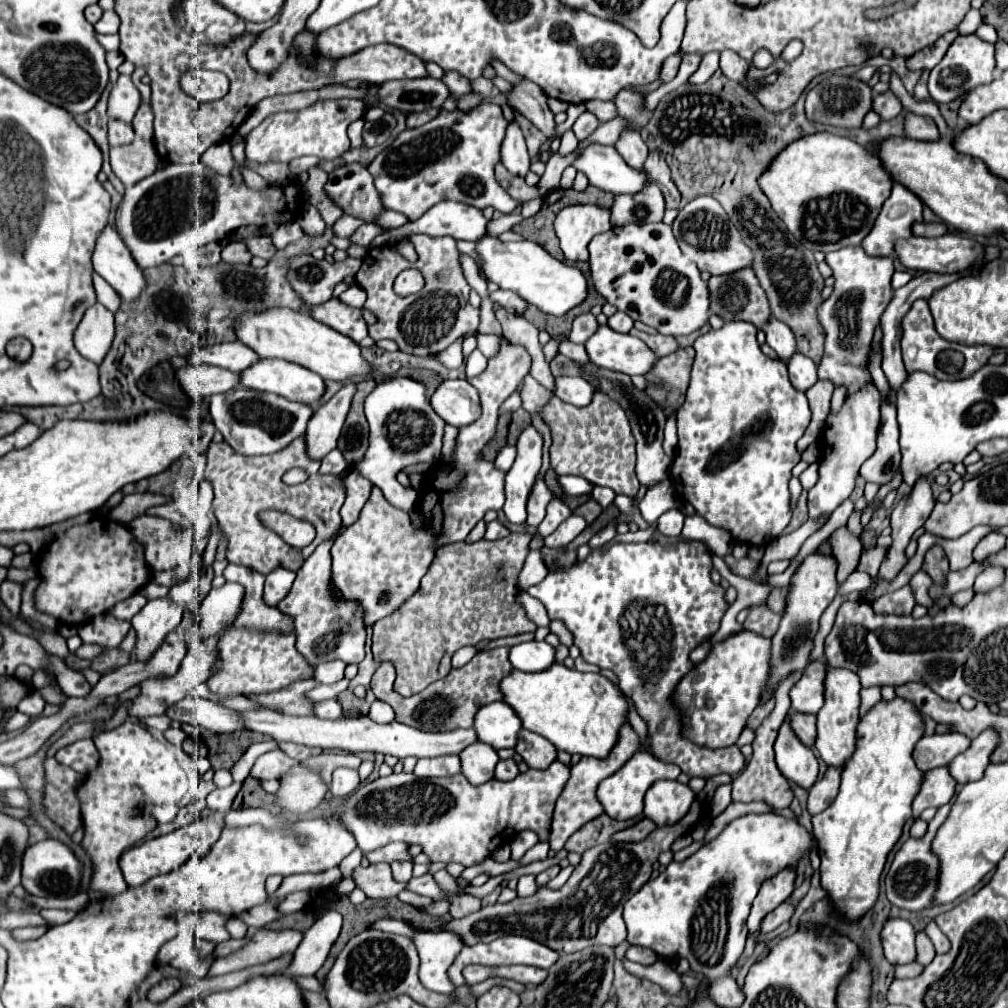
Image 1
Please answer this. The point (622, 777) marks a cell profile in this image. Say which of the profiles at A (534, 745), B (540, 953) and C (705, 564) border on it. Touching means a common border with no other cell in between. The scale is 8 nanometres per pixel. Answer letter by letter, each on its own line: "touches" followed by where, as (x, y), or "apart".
A: apart
B: apart
C: touches (664, 760)

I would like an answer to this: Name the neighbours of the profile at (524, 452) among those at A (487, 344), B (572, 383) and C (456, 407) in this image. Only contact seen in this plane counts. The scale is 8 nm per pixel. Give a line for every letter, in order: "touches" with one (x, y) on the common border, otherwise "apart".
A: apart
B: apart
C: apart

